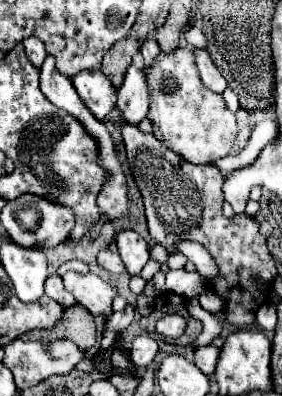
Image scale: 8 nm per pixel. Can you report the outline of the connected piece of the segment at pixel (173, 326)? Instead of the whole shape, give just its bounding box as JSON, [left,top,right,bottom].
[157,315,185,339]

